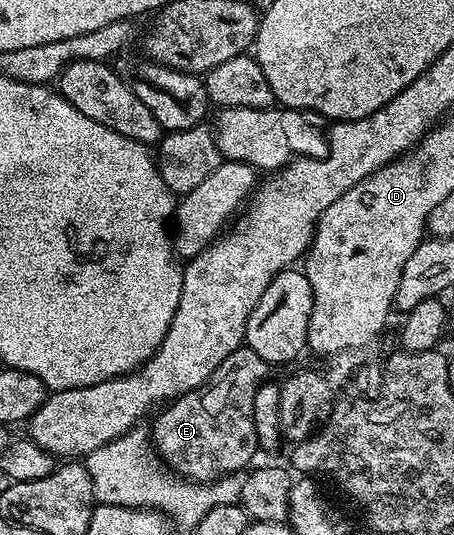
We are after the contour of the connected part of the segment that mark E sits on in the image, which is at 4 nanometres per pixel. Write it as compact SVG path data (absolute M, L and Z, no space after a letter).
M246 344L225 356L225 360L217 364L217 372L213 372L213 376L205 380L205 384L185 392L181 397L162 407L155 427L150 427L149 430L155 453L176 474L193 482L214 482L238 475L240 473L238 470L246 471L256 461L255 450L260 449L257 428L253 424L253 400L257 396L257 390L268 381L267 370L269 364L261 360L261 356L257 356L257 352L250 350Z

